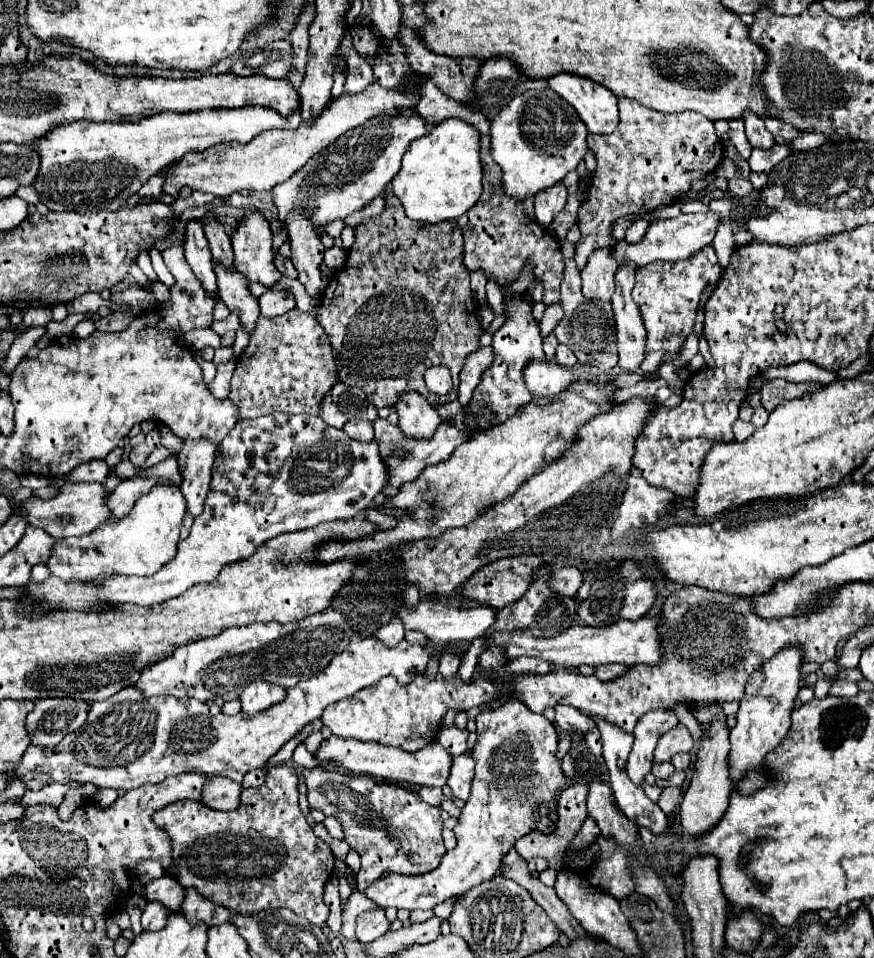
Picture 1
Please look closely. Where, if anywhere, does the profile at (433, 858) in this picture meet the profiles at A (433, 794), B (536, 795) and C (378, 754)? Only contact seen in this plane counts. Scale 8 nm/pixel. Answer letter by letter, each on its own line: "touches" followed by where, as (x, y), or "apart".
A: touches (426, 802)
B: touches (423, 872)
C: touches (357, 774)

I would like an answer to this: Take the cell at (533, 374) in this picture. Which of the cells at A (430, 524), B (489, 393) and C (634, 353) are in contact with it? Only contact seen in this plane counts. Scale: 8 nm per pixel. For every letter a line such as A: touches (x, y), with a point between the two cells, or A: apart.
A: touches (557, 394)
B: touches (524, 379)
C: apart

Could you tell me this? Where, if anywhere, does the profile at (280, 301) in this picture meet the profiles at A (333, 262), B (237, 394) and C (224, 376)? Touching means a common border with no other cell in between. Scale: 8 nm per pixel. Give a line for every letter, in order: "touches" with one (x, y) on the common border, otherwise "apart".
A: apart
B: touches (277, 316)
C: apart

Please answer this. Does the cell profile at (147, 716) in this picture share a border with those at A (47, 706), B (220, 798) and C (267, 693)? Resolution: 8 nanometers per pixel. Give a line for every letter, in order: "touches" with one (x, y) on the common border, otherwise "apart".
A: touches (65, 734)
B: touches (227, 777)
C: touches (265, 708)

